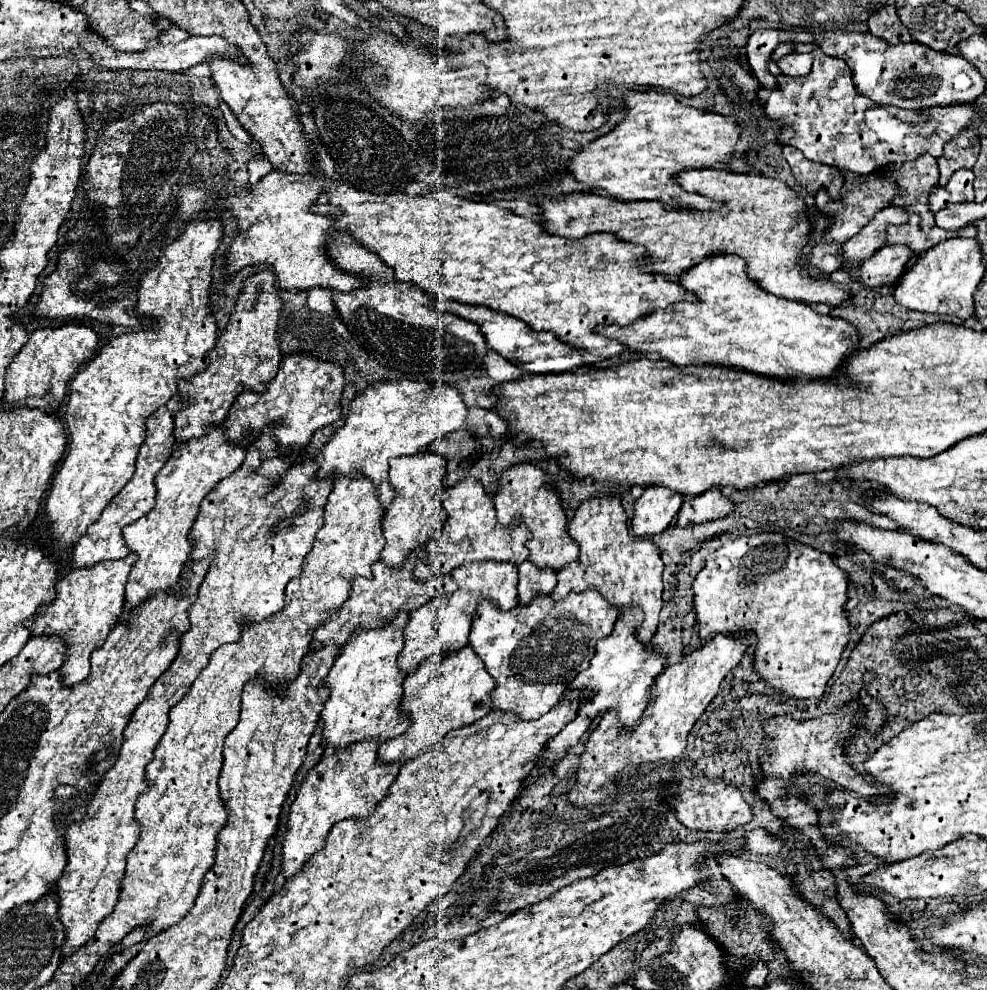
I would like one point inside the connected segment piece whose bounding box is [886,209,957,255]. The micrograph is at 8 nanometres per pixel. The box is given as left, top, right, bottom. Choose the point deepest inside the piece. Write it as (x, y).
(917, 235)

